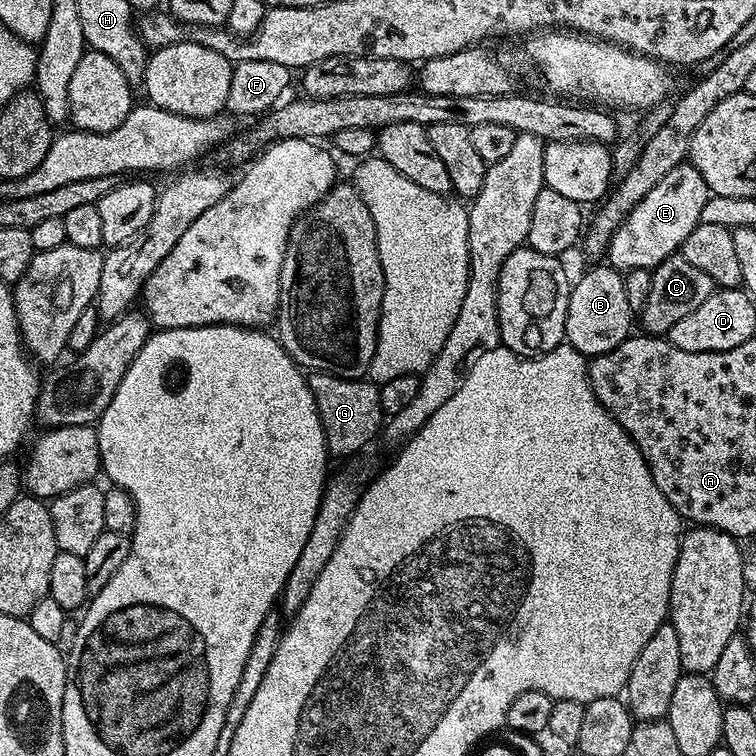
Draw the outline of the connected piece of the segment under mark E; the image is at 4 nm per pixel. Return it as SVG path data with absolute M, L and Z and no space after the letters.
M691 162L674 166L632 213L624 219L608 244L606 260L617 270L629 268L657 268L668 256L677 255L681 251L684 239L696 229L702 214L702 206L706 205L709 190L702 174Z

